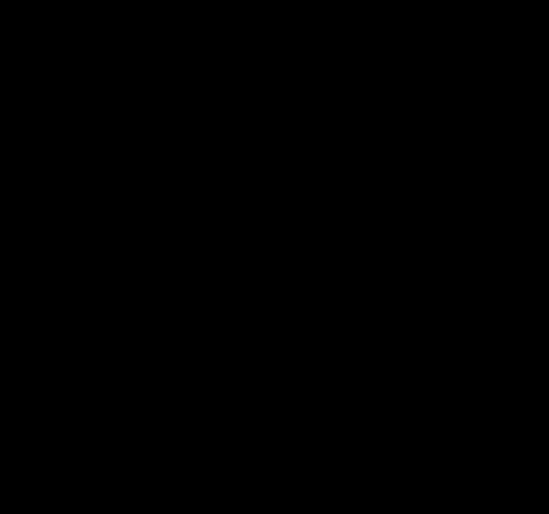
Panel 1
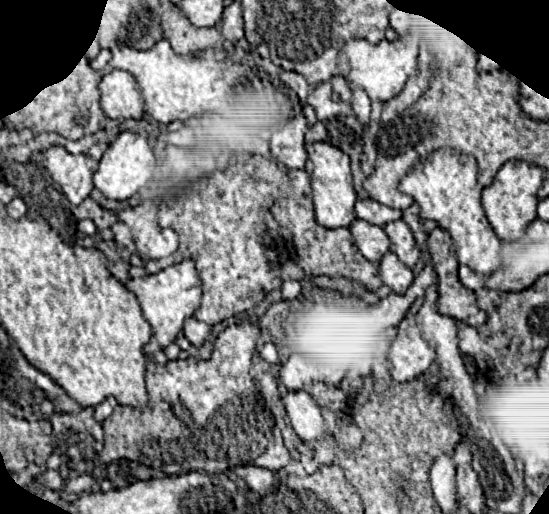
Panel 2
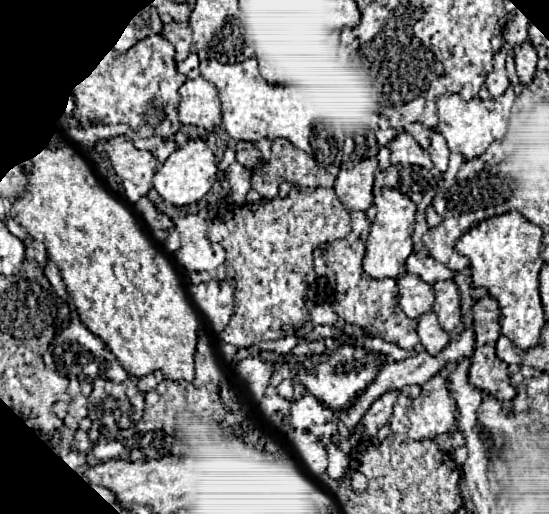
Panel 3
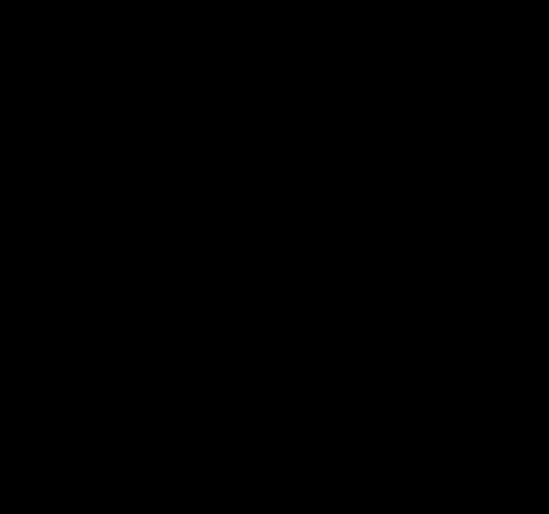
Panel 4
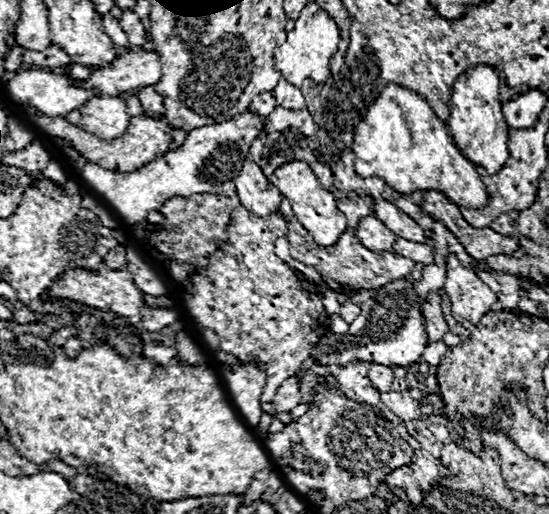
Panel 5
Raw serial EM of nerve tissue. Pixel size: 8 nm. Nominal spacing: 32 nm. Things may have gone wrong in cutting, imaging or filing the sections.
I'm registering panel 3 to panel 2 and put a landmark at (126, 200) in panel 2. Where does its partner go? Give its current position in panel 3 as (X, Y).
(181, 207)

